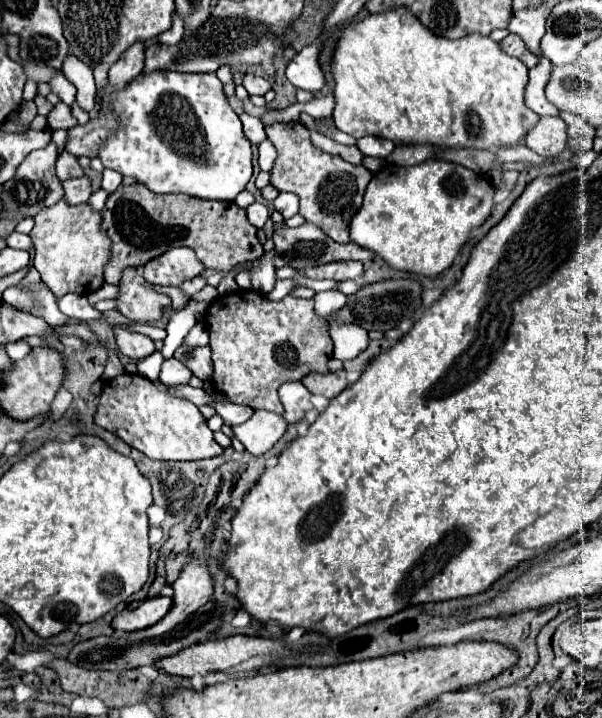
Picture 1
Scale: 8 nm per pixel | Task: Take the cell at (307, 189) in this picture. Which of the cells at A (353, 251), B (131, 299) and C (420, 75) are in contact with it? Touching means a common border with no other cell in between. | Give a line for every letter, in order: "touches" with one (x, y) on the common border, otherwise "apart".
A: touches (325, 233)
B: apart
C: apart

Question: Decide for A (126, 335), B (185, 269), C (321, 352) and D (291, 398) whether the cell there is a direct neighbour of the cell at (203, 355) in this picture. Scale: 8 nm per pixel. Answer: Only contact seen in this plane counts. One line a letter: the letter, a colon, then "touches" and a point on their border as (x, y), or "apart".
A: apart
B: apart
C: touches (212, 362)
D: apart

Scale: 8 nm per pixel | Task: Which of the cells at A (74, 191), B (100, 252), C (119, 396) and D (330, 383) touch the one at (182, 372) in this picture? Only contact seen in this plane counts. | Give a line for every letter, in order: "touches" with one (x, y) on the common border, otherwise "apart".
A: apart
B: apart
C: touches (163, 384)
D: apart

